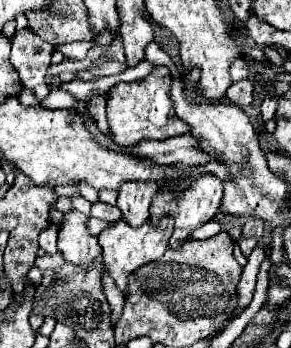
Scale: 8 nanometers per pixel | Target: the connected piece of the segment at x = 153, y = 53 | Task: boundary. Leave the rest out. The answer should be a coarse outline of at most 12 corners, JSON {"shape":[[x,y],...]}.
{"shape":[[154,41],[147,45],[145,60],[169,67],[173,77],[180,78],[170,56]]}

